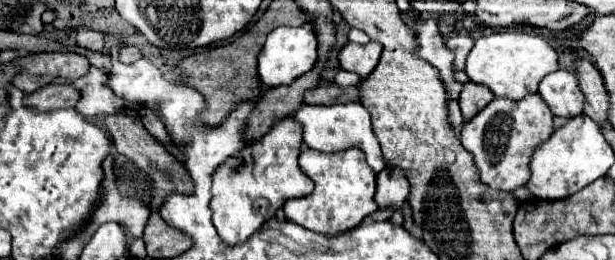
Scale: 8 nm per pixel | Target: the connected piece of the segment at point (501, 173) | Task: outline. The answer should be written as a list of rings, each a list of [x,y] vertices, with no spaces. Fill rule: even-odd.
[[[538,93],[528,95],[520,101],[496,97],[474,119],[464,123],[460,131],[460,141],[464,149],[474,155],[474,163],[478,165],[480,177],[486,185],[498,191],[512,191],[530,179],[530,155],[536,145],[552,135],[552,117],[554,115],[550,113],[548,105],[544,105]]]

